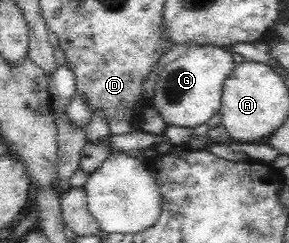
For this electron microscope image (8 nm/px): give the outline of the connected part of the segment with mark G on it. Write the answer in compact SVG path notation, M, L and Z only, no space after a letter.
M215 45L197 46L187 55L163 66L154 86L153 108L168 126L192 128L220 113L225 81L236 62L233 53Z

